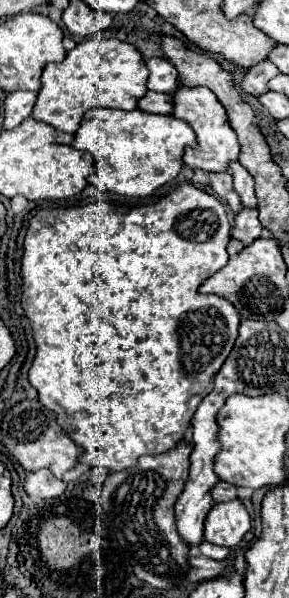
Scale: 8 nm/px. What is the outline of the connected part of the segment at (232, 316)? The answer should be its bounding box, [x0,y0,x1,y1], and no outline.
[21,185,239,473]

